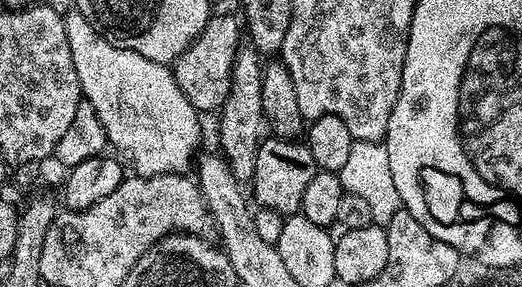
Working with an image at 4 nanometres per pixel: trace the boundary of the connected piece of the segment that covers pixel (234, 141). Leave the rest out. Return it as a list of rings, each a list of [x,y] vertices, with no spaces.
[[[240,48],[231,76],[231,90],[222,109],[217,113],[219,141],[223,144],[221,153],[227,158],[231,170],[235,173],[236,181],[240,183],[250,182],[251,176],[255,173],[255,156],[259,150],[259,142],[265,137],[265,118],[261,107],[263,67],[264,62],[254,48]]]

